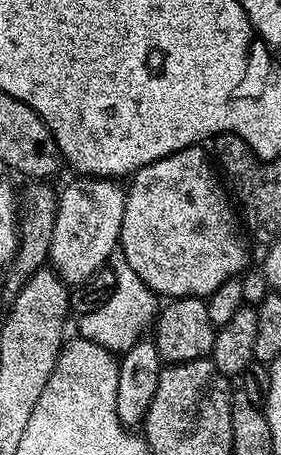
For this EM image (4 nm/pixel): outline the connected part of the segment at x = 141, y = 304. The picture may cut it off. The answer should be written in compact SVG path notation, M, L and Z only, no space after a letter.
M117 246L111 252L108 268L114 272L115 290L106 305L77 319L77 333L79 337L92 340L112 353L123 354L145 335L143 332L147 327L151 327L159 313L160 304L157 304L157 295L144 281L139 280L138 274L134 272L120 247Z

